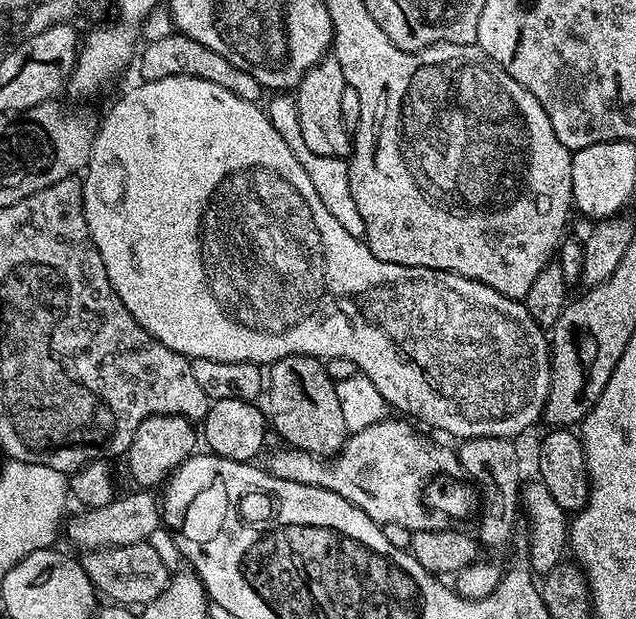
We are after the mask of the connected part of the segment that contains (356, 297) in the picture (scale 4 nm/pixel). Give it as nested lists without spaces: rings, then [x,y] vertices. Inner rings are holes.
[[[168,77],[141,81],[134,89],[127,90],[110,107],[109,114],[100,118],[91,159],[83,173],[83,207],[89,234],[103,259],[107,279],[119,299],[123,299],[123,307],[127,307],[152,337],[171,347],[171,351],[179,351],[190,359],[219,359],[223,363],[251,363],[262,367],[297,353],[318,359],[345,357],[379,389],[389,407],[401,412],[398,414],[414,422],[434,425],[456,439],[517,439],[520,433],[542,420],[553,370],[551,341],[524,303],[458,273],[375,259],[364,240],[351,235],[325,208],[310,176],[272,126],[266,110],[260,104],[239,99],[227,91],[227,87],[219,87],[219,83],[194,77]]]

